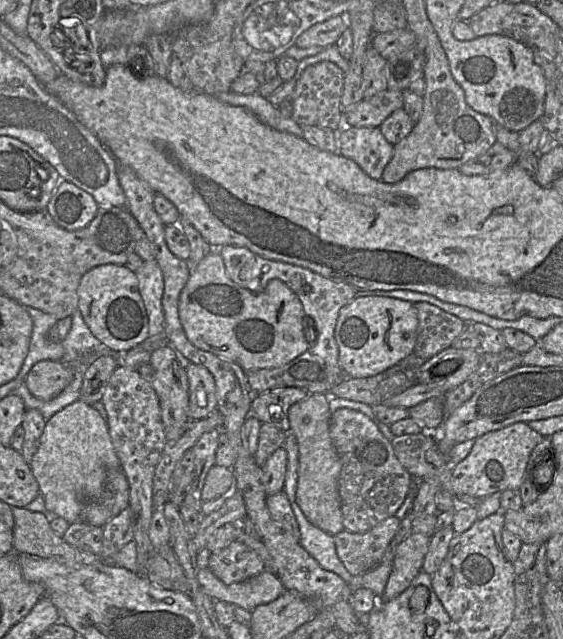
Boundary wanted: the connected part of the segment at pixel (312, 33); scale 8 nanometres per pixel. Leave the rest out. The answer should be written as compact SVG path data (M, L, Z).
M333 16L316 23L298 36L295 46L299 48L328 47L334 45L346 26L345 16Z

